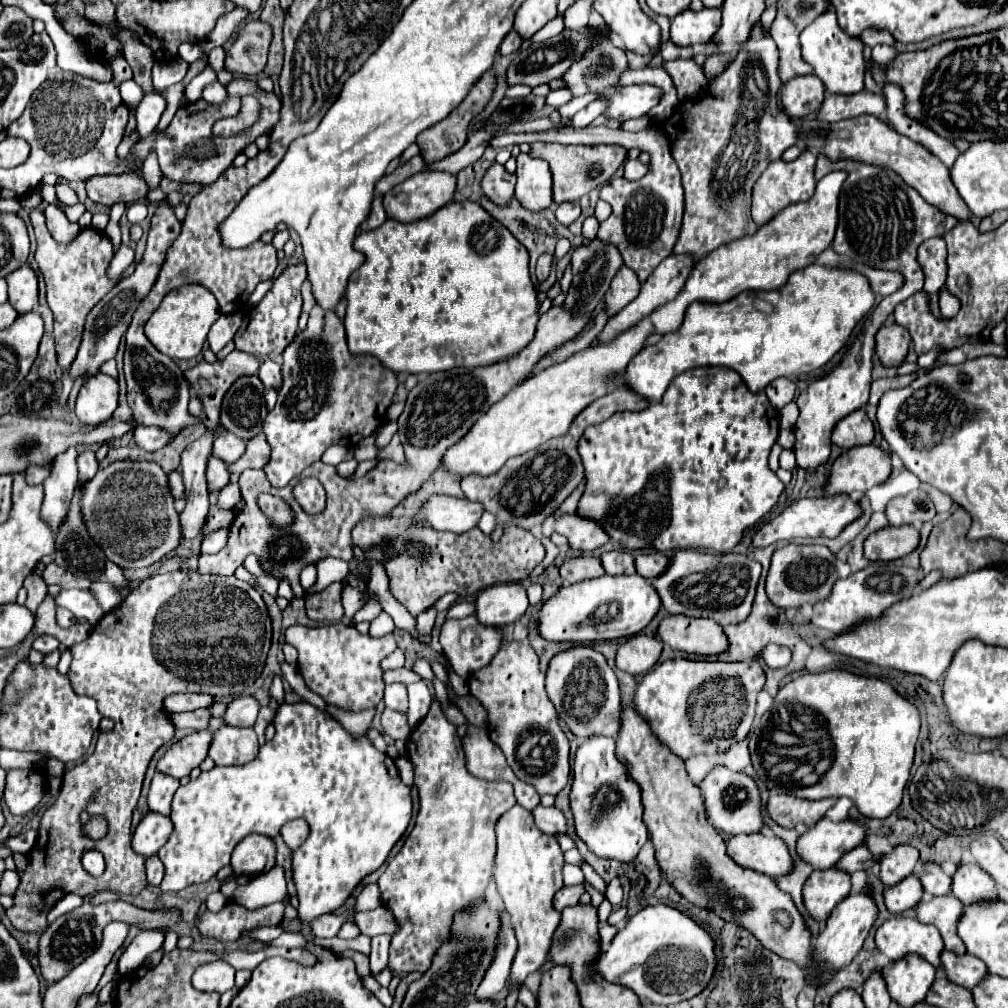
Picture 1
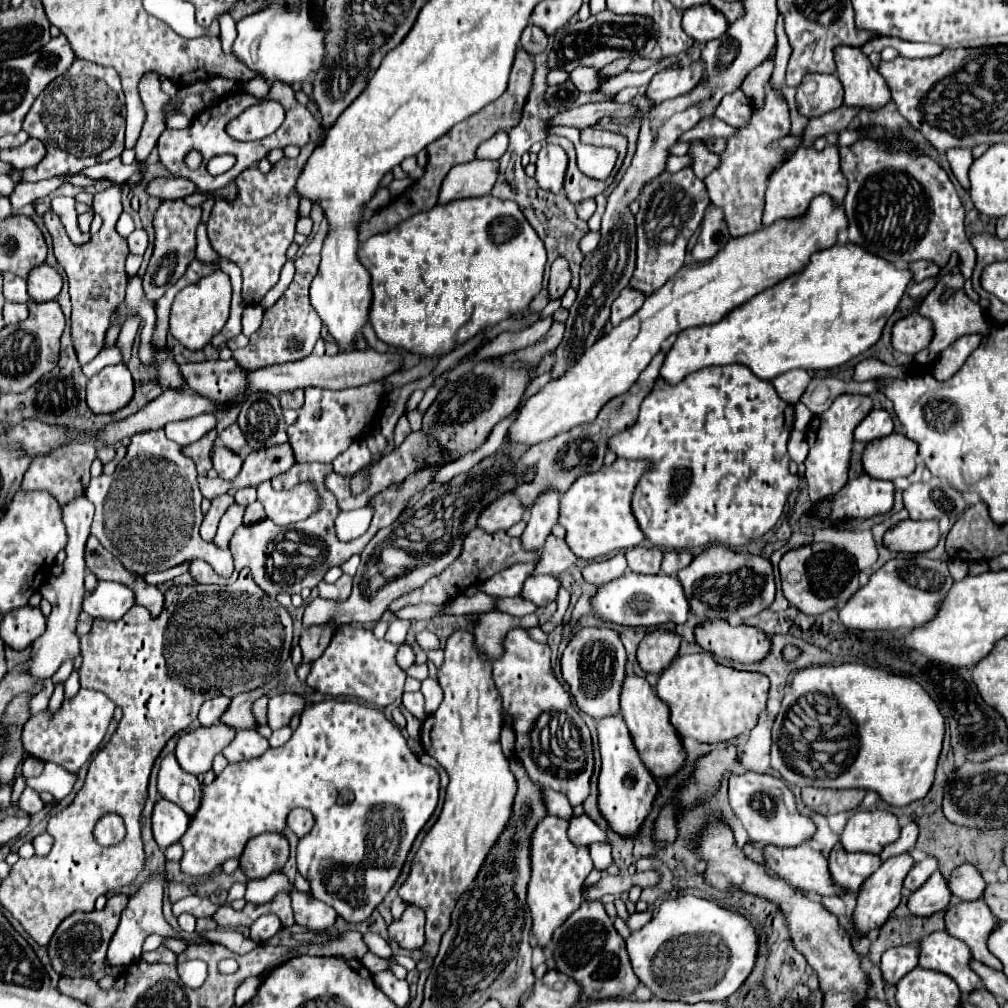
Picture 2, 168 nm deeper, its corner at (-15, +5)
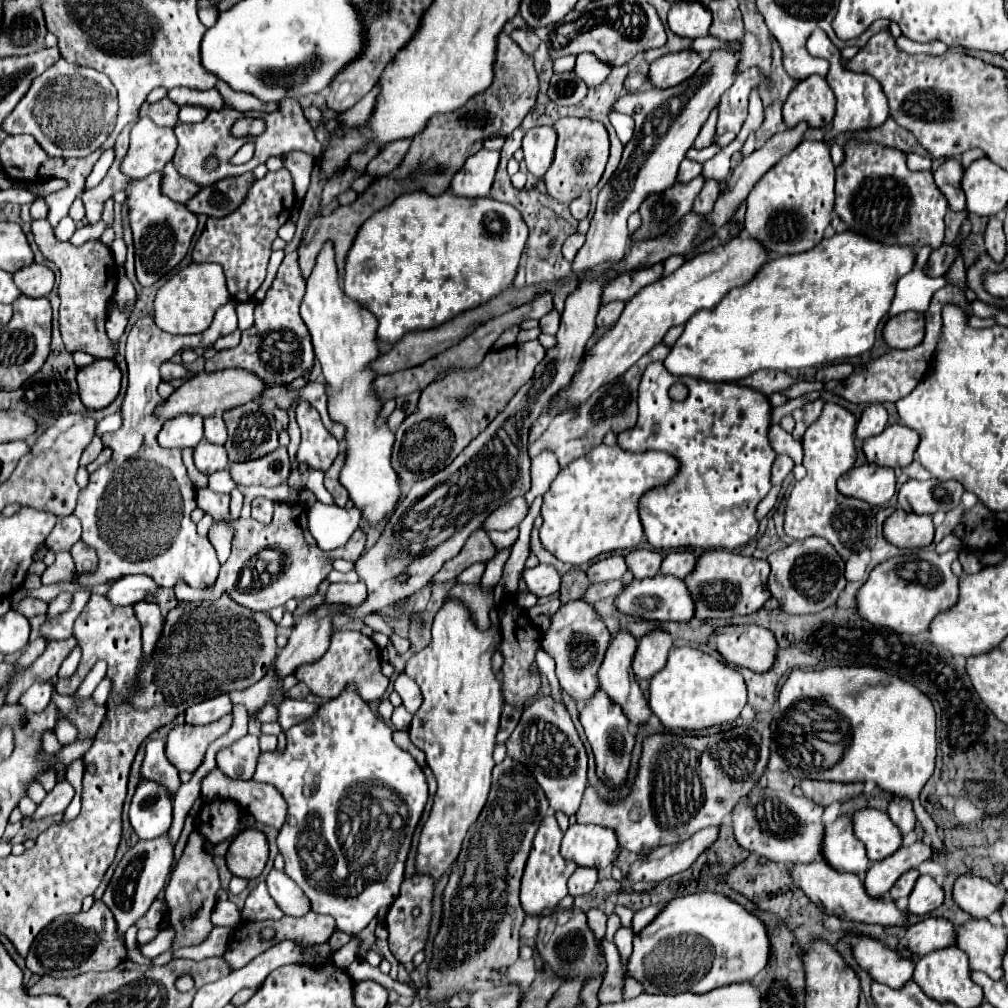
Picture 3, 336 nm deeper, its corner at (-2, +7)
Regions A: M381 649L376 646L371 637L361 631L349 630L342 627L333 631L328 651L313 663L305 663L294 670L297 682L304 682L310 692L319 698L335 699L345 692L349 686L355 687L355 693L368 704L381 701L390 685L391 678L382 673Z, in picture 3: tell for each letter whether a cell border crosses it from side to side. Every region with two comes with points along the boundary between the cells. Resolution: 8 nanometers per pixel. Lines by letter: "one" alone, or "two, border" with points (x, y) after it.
A: one

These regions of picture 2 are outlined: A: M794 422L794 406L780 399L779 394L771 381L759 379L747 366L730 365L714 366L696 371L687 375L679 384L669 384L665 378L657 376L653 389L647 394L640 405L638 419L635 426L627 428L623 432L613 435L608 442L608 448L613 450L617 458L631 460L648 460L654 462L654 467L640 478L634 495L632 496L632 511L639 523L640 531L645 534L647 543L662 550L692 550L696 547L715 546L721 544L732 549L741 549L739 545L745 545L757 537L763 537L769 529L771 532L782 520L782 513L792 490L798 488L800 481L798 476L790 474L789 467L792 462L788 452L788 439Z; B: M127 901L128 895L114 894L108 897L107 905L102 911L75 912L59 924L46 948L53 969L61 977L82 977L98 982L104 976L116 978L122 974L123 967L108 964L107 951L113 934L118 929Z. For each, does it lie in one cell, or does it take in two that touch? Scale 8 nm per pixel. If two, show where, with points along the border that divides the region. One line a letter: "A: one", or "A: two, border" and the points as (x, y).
A: one
B: one

